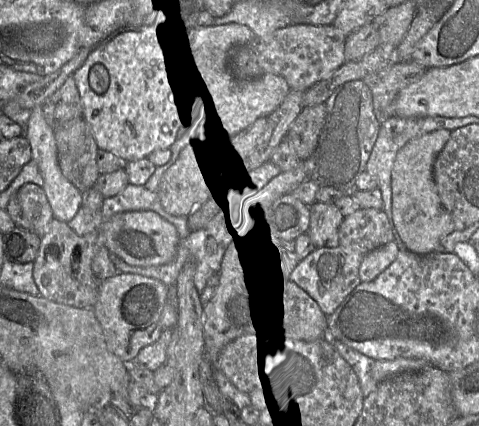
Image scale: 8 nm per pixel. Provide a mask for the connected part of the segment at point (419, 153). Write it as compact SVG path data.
M437 130L409 141L398 152L391 174L391 223L403 249L418 255L436 251L441 240L456 230L444 209L434 181L434 163L450 139L451 132Z

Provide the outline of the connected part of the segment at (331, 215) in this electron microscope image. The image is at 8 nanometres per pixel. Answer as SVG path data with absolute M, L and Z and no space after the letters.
M315 202L310 207L308 236L316 247L340 246L340 227L345 217L334 203Z

